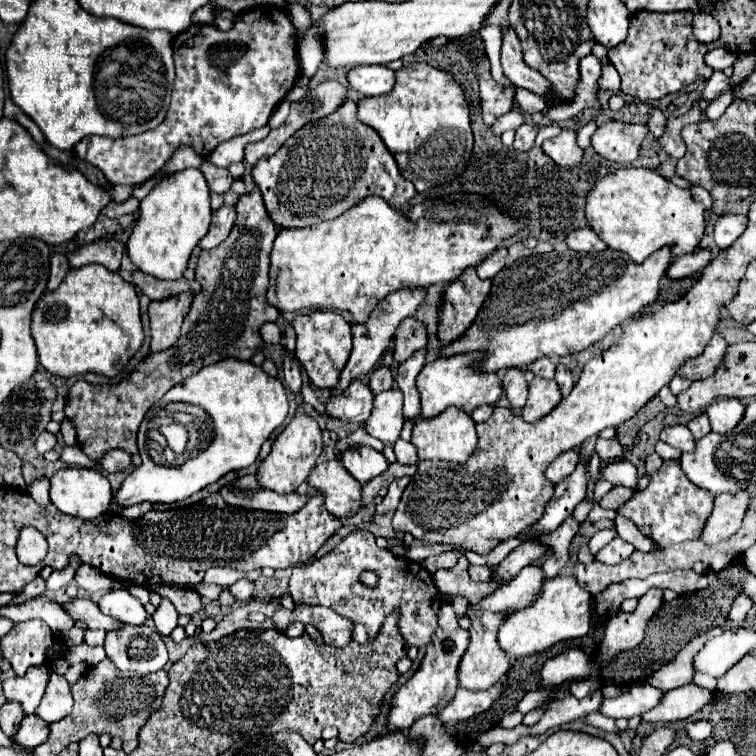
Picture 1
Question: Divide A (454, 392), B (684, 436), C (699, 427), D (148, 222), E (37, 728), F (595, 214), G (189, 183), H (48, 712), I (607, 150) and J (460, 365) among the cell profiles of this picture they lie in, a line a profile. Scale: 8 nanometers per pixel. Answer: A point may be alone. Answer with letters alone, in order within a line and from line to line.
A J
B
C
D G
E
F
H
I

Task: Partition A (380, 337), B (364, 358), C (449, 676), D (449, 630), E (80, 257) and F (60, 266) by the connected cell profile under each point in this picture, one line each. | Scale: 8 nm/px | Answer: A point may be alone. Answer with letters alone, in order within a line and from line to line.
A B
C D
E
F

